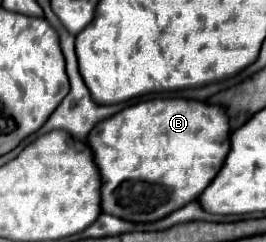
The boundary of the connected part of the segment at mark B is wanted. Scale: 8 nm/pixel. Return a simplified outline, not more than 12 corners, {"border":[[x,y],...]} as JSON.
{"border":[[141,101],[87,137],[101,211],[195,201],[229,153],[225,109]]}

